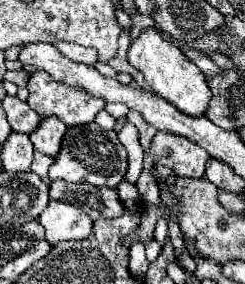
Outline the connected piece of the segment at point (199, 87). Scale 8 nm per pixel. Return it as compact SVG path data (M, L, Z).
M155 27L145 29L137 39L133 39L133 45L127 53L129 63L139 69L145 77L145 83L163 99L167 99L171 105L175 105L179 111L193 115L193 117L201 117L207 111L209 99L211 99L211 91L207 87L205 75L201 73L201 69L191 63L179 47L175 47L173 43L165 41L161 37L161 31Z

